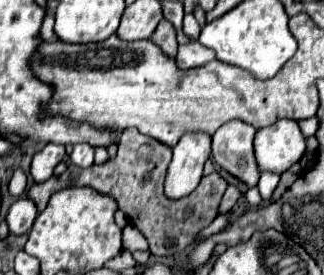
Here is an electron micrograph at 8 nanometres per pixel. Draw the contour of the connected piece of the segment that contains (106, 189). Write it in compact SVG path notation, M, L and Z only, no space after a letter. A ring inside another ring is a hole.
M127 129L119 139L117 157L109 159L103 165L91 165L87 169L69 165L67 171L61 177L51 177L45 183L35 183L27 197L37 205L37 211L41 213L49 201L49 197L63 189L65 185L83 187L89 185L93 189L99 189L99 193L107 193L109 197L115 197L117 207L127 215L129 225L137 227L143 237L149 241L149 251L159 257L167 257L185 249L195 247L197 233L207 227L217 217L219 201L227 189L225 179L213 171L209 177L203 177L199 187L181 201L171 201L163 195L163 181L167 173L167 165L171 161L171 149L151 137L139 135L135 129Z

